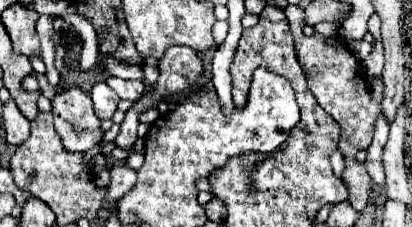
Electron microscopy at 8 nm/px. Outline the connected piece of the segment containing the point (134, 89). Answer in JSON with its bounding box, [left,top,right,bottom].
[106,78,144,102]

